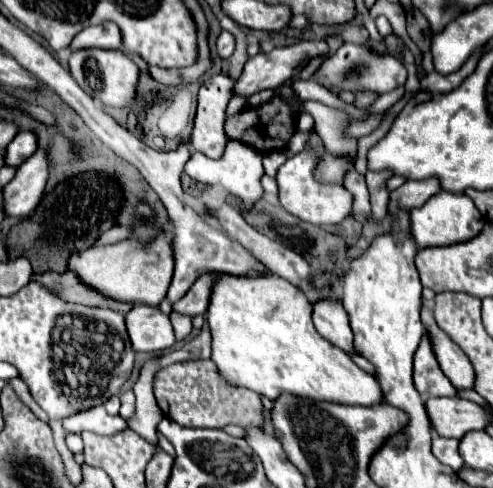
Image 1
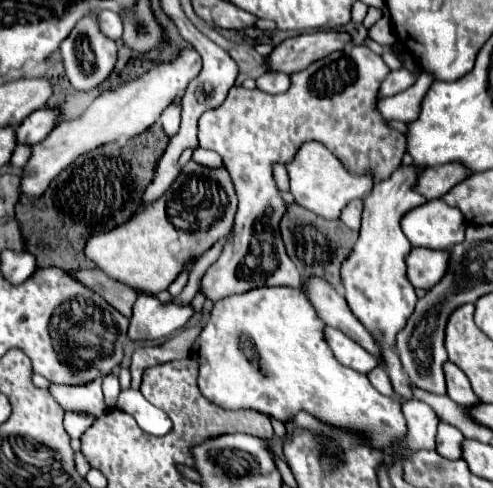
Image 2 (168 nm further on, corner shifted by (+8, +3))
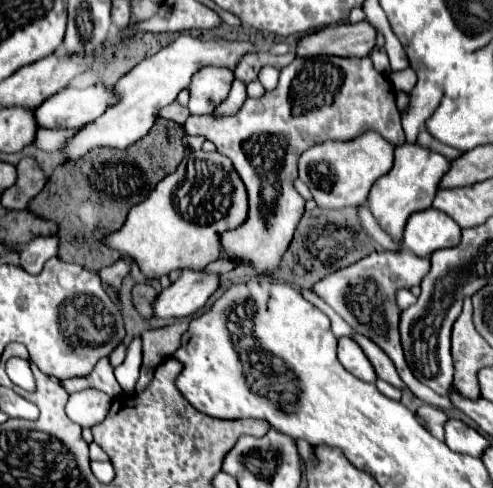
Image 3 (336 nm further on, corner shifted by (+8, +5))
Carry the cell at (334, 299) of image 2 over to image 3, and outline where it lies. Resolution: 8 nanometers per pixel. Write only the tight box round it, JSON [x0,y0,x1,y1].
[352,333,404,387]

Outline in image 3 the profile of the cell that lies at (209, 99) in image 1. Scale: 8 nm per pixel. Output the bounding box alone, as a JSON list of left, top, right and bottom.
[188,65,234,115]

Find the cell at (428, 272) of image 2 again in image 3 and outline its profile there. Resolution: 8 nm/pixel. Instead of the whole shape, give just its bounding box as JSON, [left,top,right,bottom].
[312,249,452,411]

